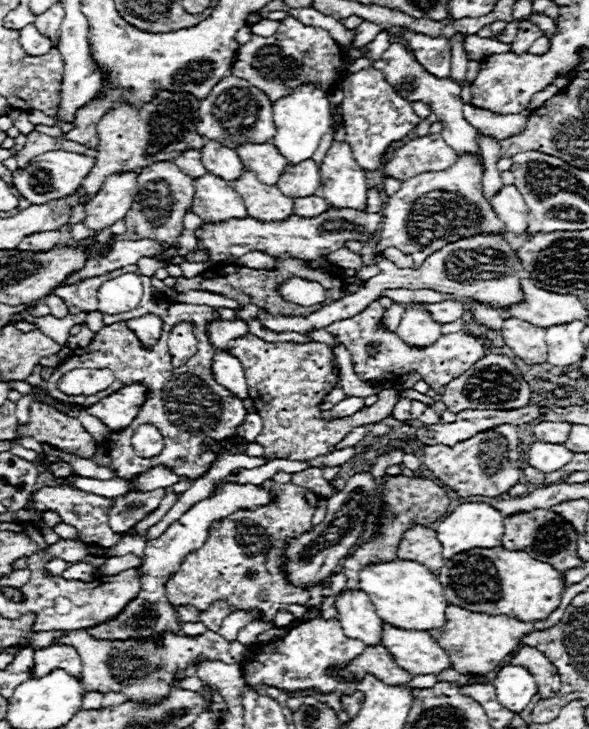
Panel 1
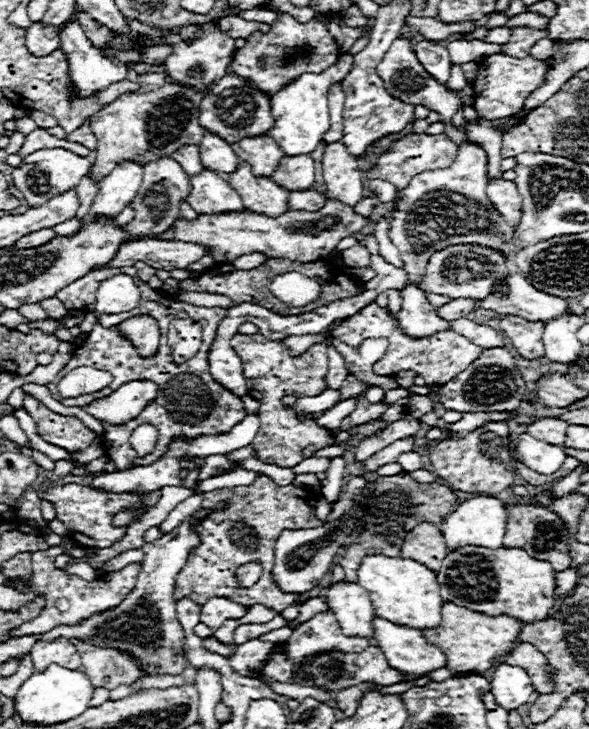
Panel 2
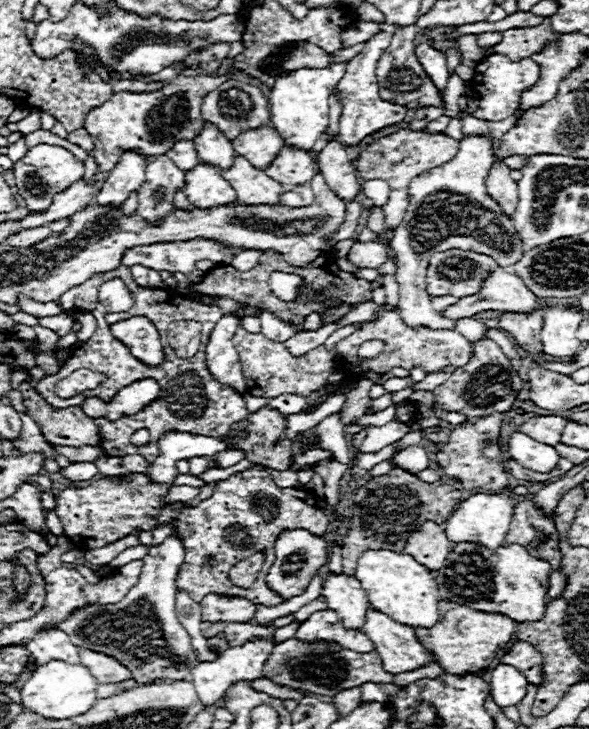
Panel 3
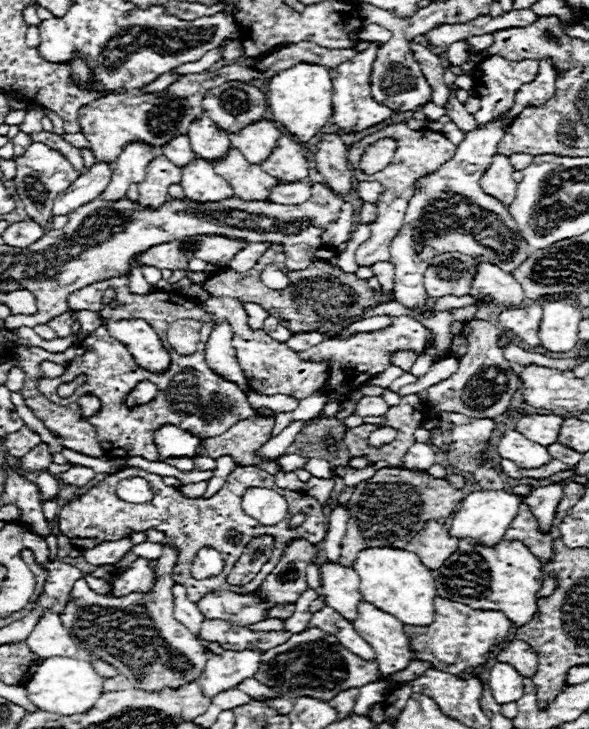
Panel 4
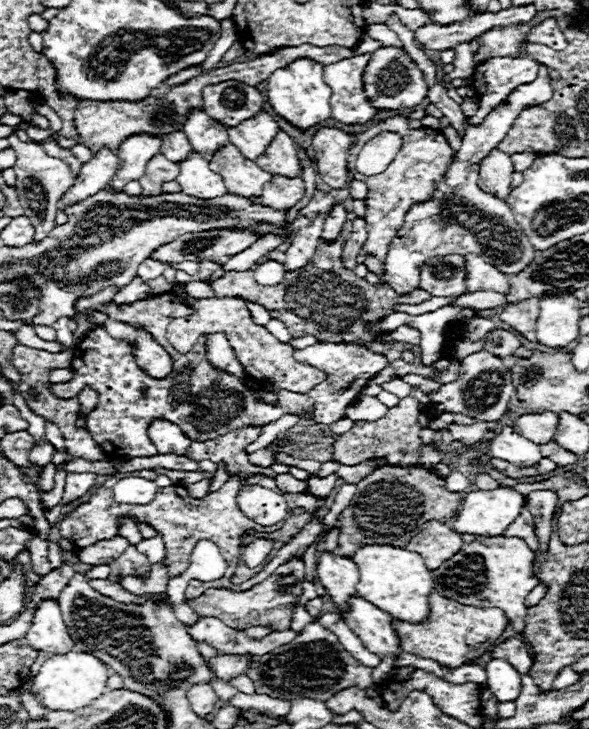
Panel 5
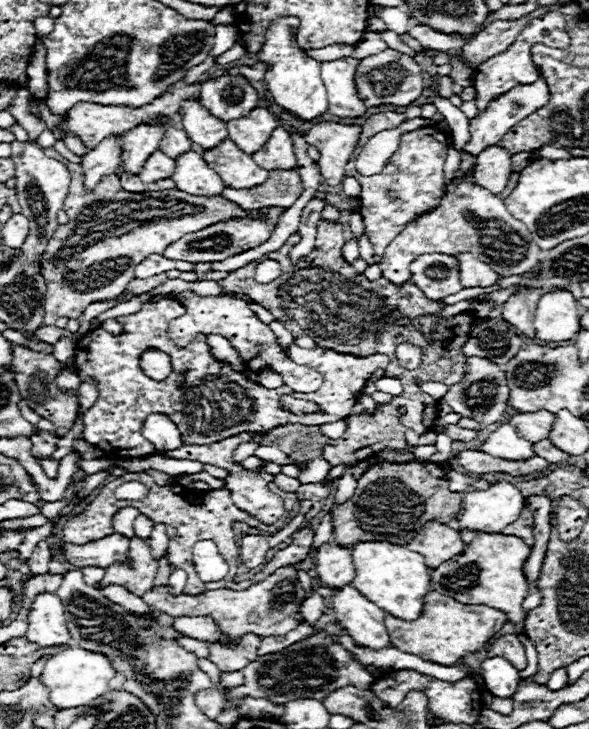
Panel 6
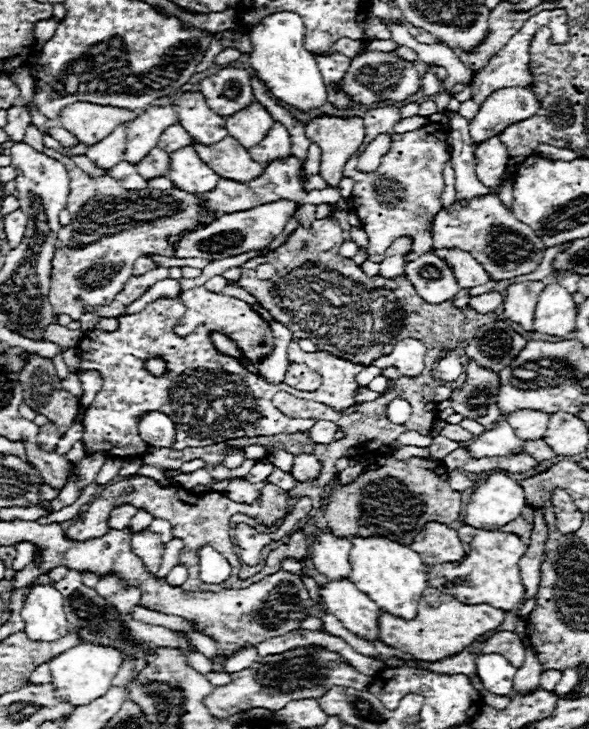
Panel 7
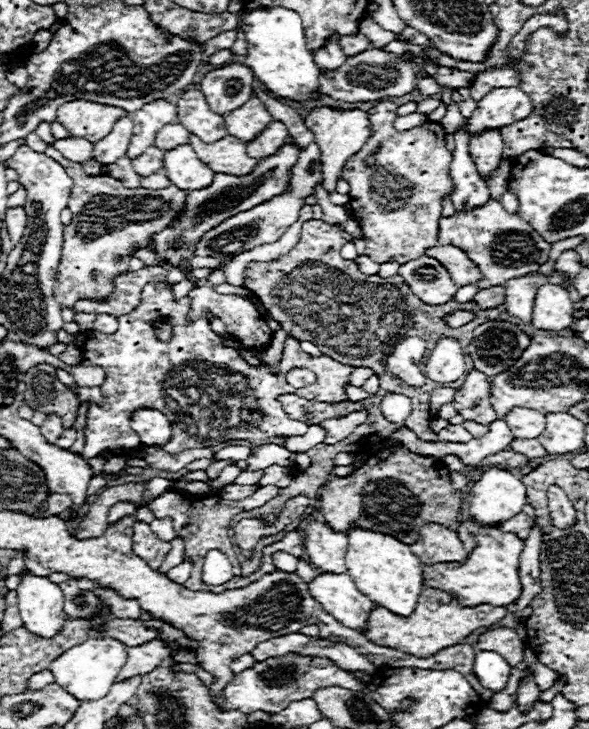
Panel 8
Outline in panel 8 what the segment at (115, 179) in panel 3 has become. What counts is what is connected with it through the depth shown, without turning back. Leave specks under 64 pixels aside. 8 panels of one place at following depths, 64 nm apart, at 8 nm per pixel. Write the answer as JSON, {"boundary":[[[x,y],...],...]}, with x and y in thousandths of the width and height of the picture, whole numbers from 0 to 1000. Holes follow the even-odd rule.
{"boundary":[[[261,137],[241,151],[224,156],[228,184],[221,189],[221,200],[214,206],[214,217],[234,217],[248,203],[261,200],[261,189],[268,178],[289,167],[302,167],[302,148],[282,137]]]}

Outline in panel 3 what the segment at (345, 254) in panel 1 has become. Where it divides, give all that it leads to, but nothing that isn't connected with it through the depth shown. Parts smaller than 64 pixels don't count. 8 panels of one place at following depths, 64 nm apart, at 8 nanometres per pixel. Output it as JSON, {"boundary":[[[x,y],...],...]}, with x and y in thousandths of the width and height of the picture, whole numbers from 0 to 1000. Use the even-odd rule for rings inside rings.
{"boundary":[[[638,326],[635,332],[621,332],[621,335],[601,335],[587,354],[608,368],[638,368],[659,357],[655,340],[645,332],[645,326]]]}

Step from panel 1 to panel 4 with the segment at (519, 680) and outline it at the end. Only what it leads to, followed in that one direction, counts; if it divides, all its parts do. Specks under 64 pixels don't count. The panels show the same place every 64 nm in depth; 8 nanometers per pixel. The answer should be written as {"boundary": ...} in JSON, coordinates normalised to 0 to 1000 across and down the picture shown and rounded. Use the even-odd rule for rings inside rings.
{"boundary":[[[842,908],[832,919],[829,941],[846,966],[866,966],[890,952],[890,927],[859,908]]]}

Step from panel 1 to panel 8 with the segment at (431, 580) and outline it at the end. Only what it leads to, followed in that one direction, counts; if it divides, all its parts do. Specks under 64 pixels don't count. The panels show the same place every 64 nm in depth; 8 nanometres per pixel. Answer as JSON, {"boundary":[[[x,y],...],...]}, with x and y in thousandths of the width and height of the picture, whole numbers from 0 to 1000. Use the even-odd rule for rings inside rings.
{"boundary":[[[594,727],[591,730],[591,757],[587,757],[591,787],[615,815],[621,815],[638,831],[652,831],[676,845],[693,845],[703,840],[710,818],[720,807],[716,785],[720,774],[696,749],[649,730],[628,727]]]}

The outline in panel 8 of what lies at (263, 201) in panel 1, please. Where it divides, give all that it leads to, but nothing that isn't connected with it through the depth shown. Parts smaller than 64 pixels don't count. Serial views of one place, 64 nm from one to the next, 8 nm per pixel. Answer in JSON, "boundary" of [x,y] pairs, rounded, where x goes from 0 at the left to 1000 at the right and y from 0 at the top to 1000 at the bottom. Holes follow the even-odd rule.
{"boundary":[[[326,184],[323,200],[329,200],[336,217],[343,222],[350,222],[363,236],[424,239],[424,233],[431,233],[431,228],[438,228],[438,219],[424,217],[418,211],[418,200],[404,189],[394,189],[394,187],[350,198]]]}

